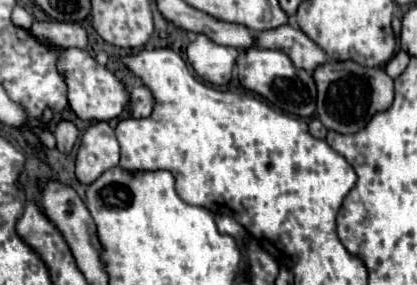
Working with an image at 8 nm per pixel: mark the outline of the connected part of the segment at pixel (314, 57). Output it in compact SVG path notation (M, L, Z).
M289 24L279 26L275 30L261 32L257 36L257 44L259 48L271 48L271 50L285 52L297 68L303 68L307 72L313 72L317 66L329 62L327 54L311 38L307 38L297 28L291 28Z

